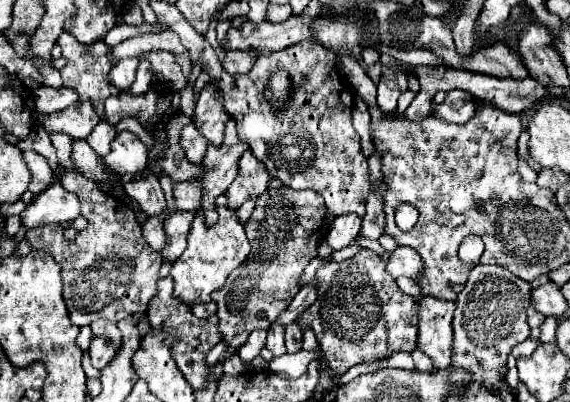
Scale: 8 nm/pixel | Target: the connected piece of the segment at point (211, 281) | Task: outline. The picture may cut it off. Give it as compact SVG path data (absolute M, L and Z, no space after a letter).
M224 205L216 207L216 211L218 211L218 221L210 227L204 225L204 215L200 215L200 211L196 213L188 233L188 247L180 255L180 259L176 259L170 271L170 277L174 279L174 295L186 305L212 301L210 293L218 291L224 285L228 273L234 271L250 253L250 243L246 239L244 227L236 211Z

